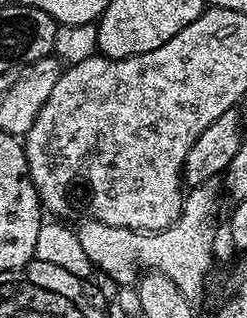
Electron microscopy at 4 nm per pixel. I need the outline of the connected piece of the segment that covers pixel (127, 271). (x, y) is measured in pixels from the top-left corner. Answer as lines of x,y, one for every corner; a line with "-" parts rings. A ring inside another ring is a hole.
211,182
194,185
186,193
183,209
174,224
160,232
134,232
128,228
110,228
105,222
83,218
79,226
77,225
77,233
86,257
95,270
115,279
120,286
134,285
141,269
150,270
160,272
165,278
169,278
169,282
173,282
177,290
181,290
181,294
195,298
207,280
207,271
211,268
211,251
215,248
215,228
211,225
211,211
218,206
219,196
215,193
214,186

